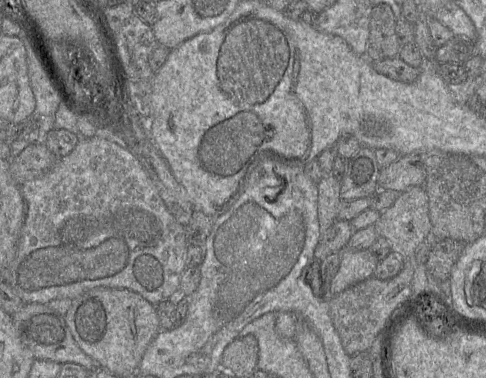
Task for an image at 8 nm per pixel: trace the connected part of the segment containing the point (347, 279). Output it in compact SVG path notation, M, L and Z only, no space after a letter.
M344 248L340 251L341 262L339 269L330 284L330 296L337 295L347 288L373 276L378 260L369 249L352 250Z

